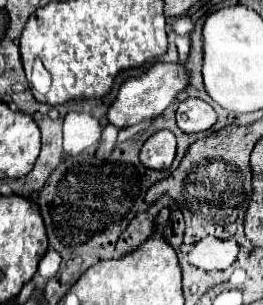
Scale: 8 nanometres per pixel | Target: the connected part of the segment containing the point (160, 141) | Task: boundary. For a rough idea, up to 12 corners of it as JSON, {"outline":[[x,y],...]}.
{"outline":[[157,131],[141,149],[141,163],[169,169],[175,135]]}

